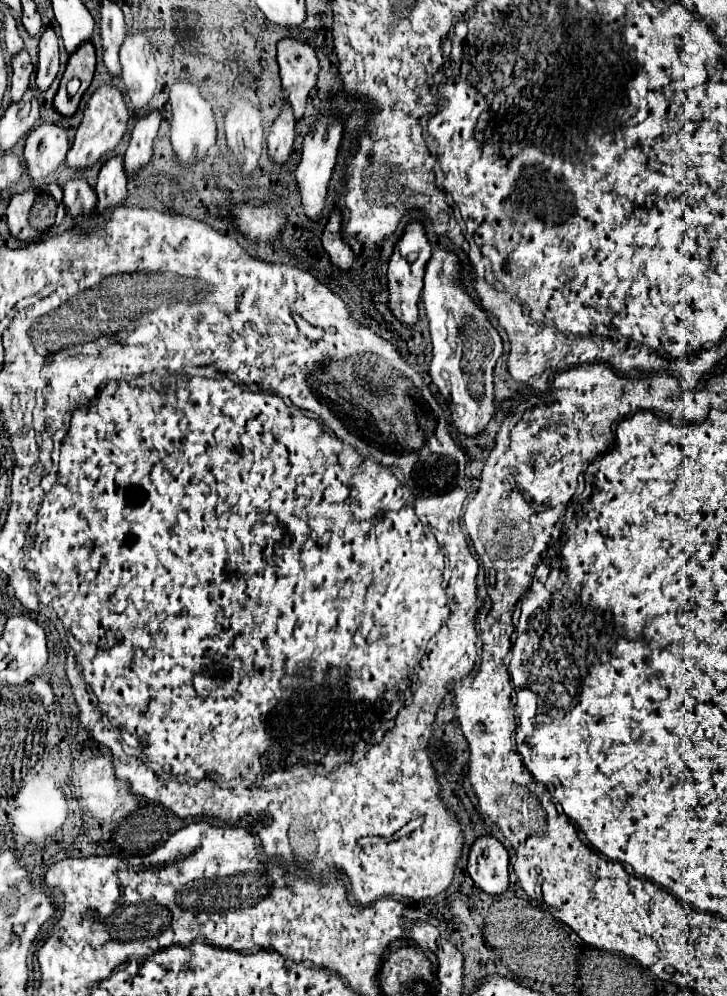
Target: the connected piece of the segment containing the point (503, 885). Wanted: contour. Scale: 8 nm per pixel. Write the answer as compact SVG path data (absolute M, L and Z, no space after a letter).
M492 836L478 838L468 856L468 874L486 894L504 894L510 886L510 858L506 848Z

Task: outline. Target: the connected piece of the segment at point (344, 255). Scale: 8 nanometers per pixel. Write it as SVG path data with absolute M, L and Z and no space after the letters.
M334 210L330 214L330 220L328 220L324 234L322 234L322 246L328 252L332 266L336 266L340 272L348 272L352 266L354 254L352 254L350 246L342 240L340 226L342 226L342 216L338 210Z

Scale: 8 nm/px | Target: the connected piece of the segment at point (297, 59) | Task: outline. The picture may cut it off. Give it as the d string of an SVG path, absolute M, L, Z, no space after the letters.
M286 38L278 42L278 66L286 100L292 106L296 120L300 120L306 112L306 100L310 90L316 86L320 70L316 52L308 44Z

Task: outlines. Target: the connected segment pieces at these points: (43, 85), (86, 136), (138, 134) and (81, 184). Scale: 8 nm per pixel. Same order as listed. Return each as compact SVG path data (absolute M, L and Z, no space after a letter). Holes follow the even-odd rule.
M46 28L40 38L40 60L36 68L36 88L40 94L48 90L58 74L58 38L52 28Z
M100 86L84 108L84 118L78 126L74 144L66 156L66 166L74 170L92 168L100 158L104 158L122 142L126 134L126 122L128 122L128 110L126 110L122 92L116 86Z
M152 112L146 118L136 120L136 126L134 126L132 138L130 138L130 146L124 156L124 170L126 170L128 178L134 178L136 172L142 170L144 166L148 166L148 162L152 160L154 138L158 134L160 120L162 120L160 112Z
M70 180L62 186L64 190L64 206L66 212L78 220L80 216L90 216L90 212L94 212L96 206L96 194L94 190L86 184L86 180ZM88 212L88 214L82 214Z

